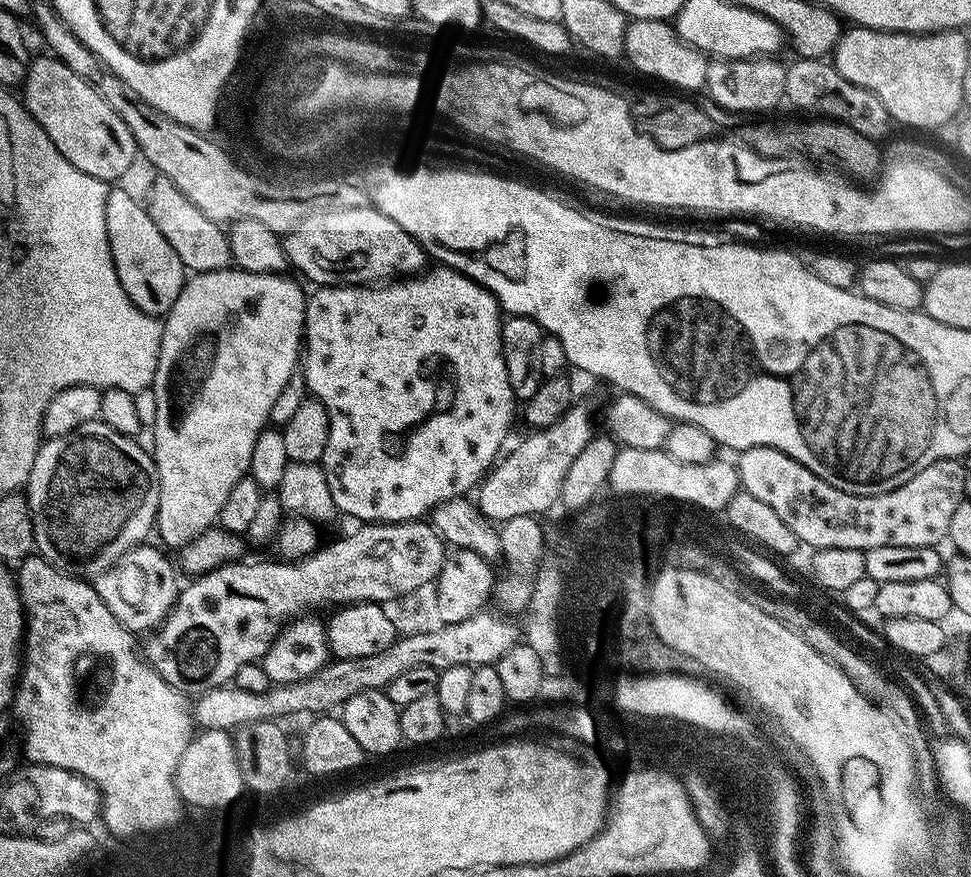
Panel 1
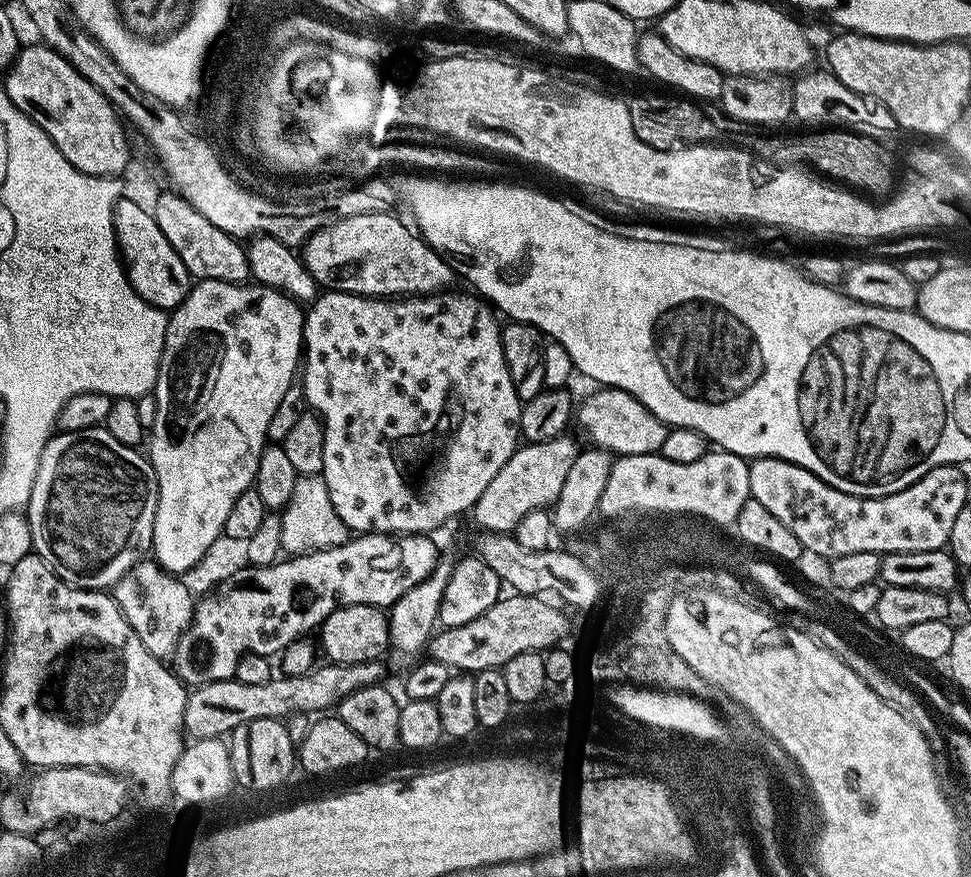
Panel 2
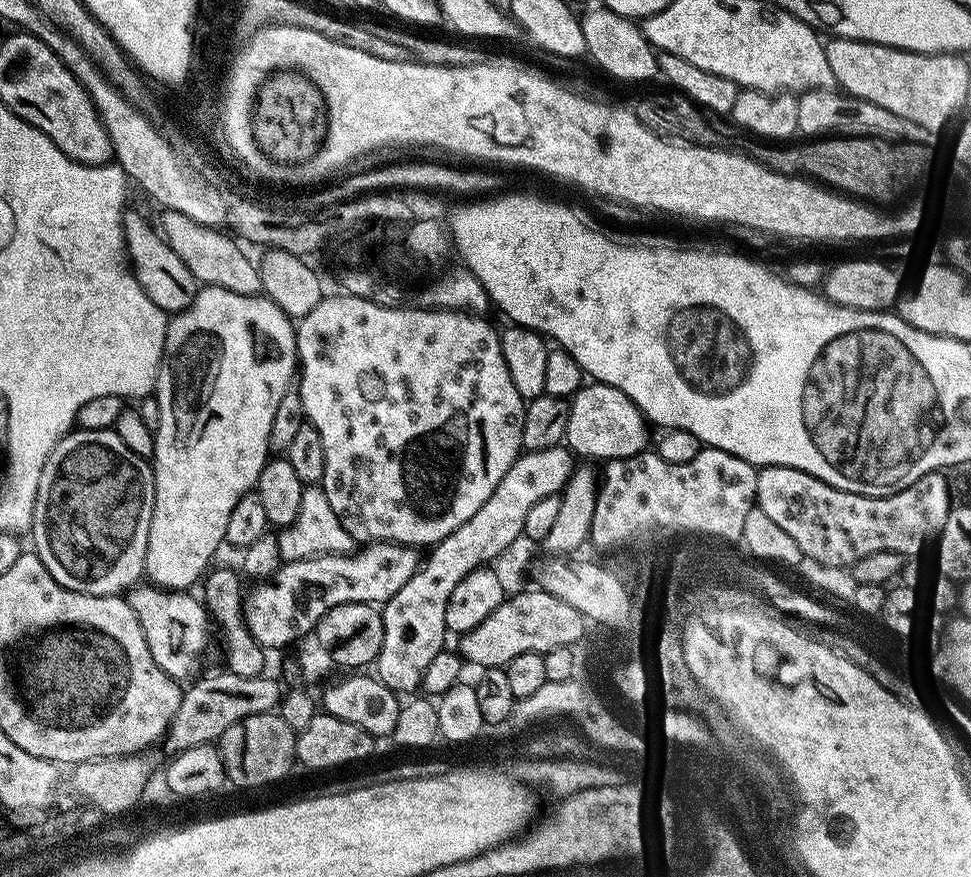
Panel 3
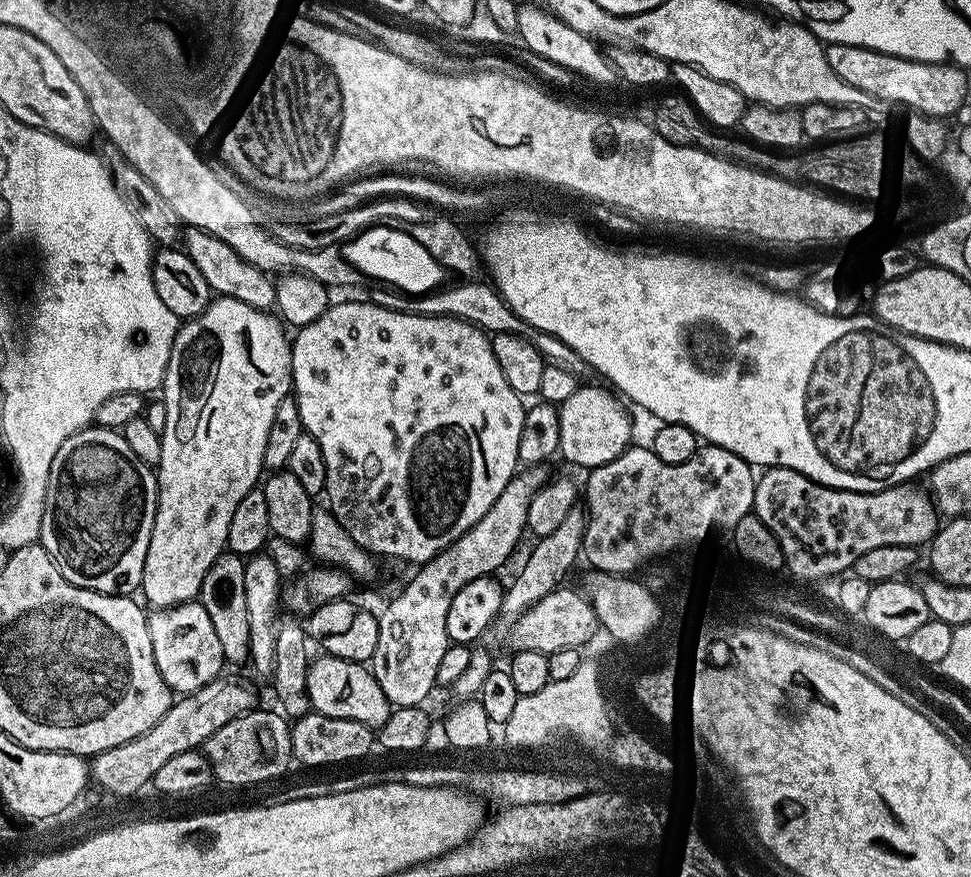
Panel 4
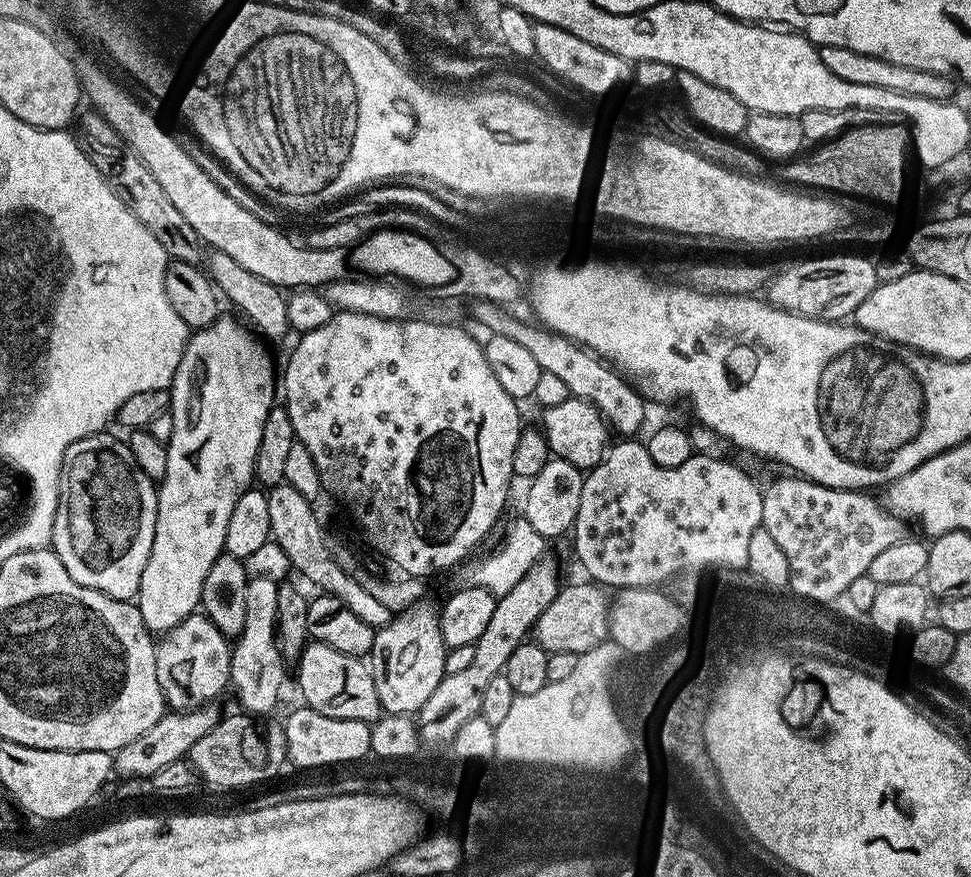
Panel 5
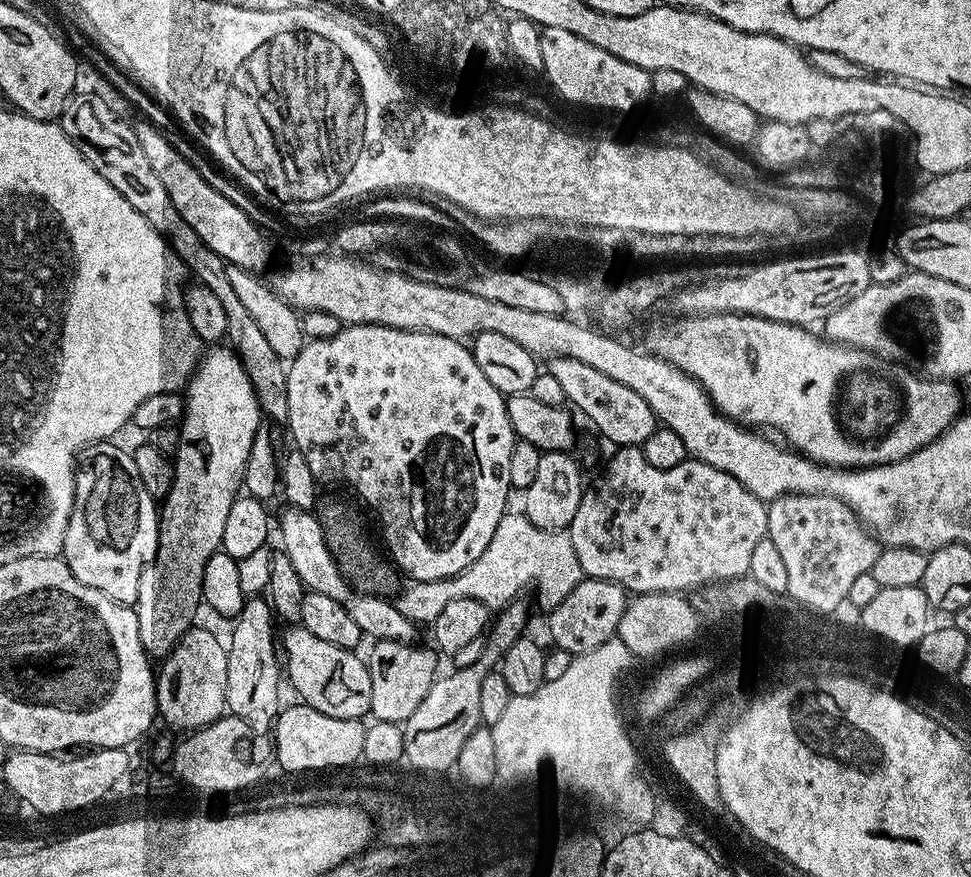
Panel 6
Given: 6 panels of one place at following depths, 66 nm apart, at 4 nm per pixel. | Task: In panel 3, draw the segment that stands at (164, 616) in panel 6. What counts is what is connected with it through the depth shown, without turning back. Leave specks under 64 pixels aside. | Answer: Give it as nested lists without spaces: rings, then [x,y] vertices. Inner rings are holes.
[[[204,286],[197,291],[190,307],[175,313],[169,319],[164,360],[160,363],[160,373],[154,389],[158,410],[162,410],[162,414],[158,417],[158,430],[154,434],[156,445],[150,460],[156,493],[154,494],[154,514],[150,522],[150,538],[146,542],[146,558],[144,559],[144,576],[157,588],[188,590],[191,589],[191,584],[199,585],[202,577],[209,571],[213,563],[211,562],[212,555],[224,544],[226,526],[230,523],[230,514],[235,504],[238,503],[238,498],[242,498],[246,493],[255,489],[258,474],[262,474],[265,464],[270,459],[268,443],[274,413],[278,411],[278,402],[282,402],[282,394],[286,394],[286,390],[293,387],[297,372],[296,324],[269,296],[263,294],[247,296],[234,294],[234,290],[222,290],[218,286]]]

